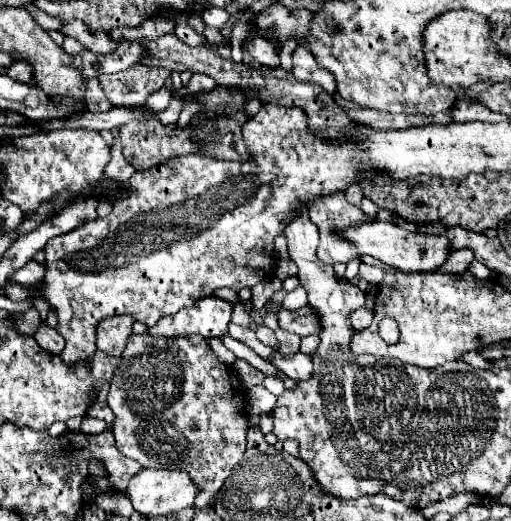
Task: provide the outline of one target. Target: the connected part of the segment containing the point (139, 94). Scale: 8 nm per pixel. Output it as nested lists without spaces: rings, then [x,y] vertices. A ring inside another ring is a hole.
[[[138,63],[122,73],[102,74],[98,79],[106,97],[116,107],[134,107],[144,105],[146,97],[158,91],[168,77],[170,69]]]

